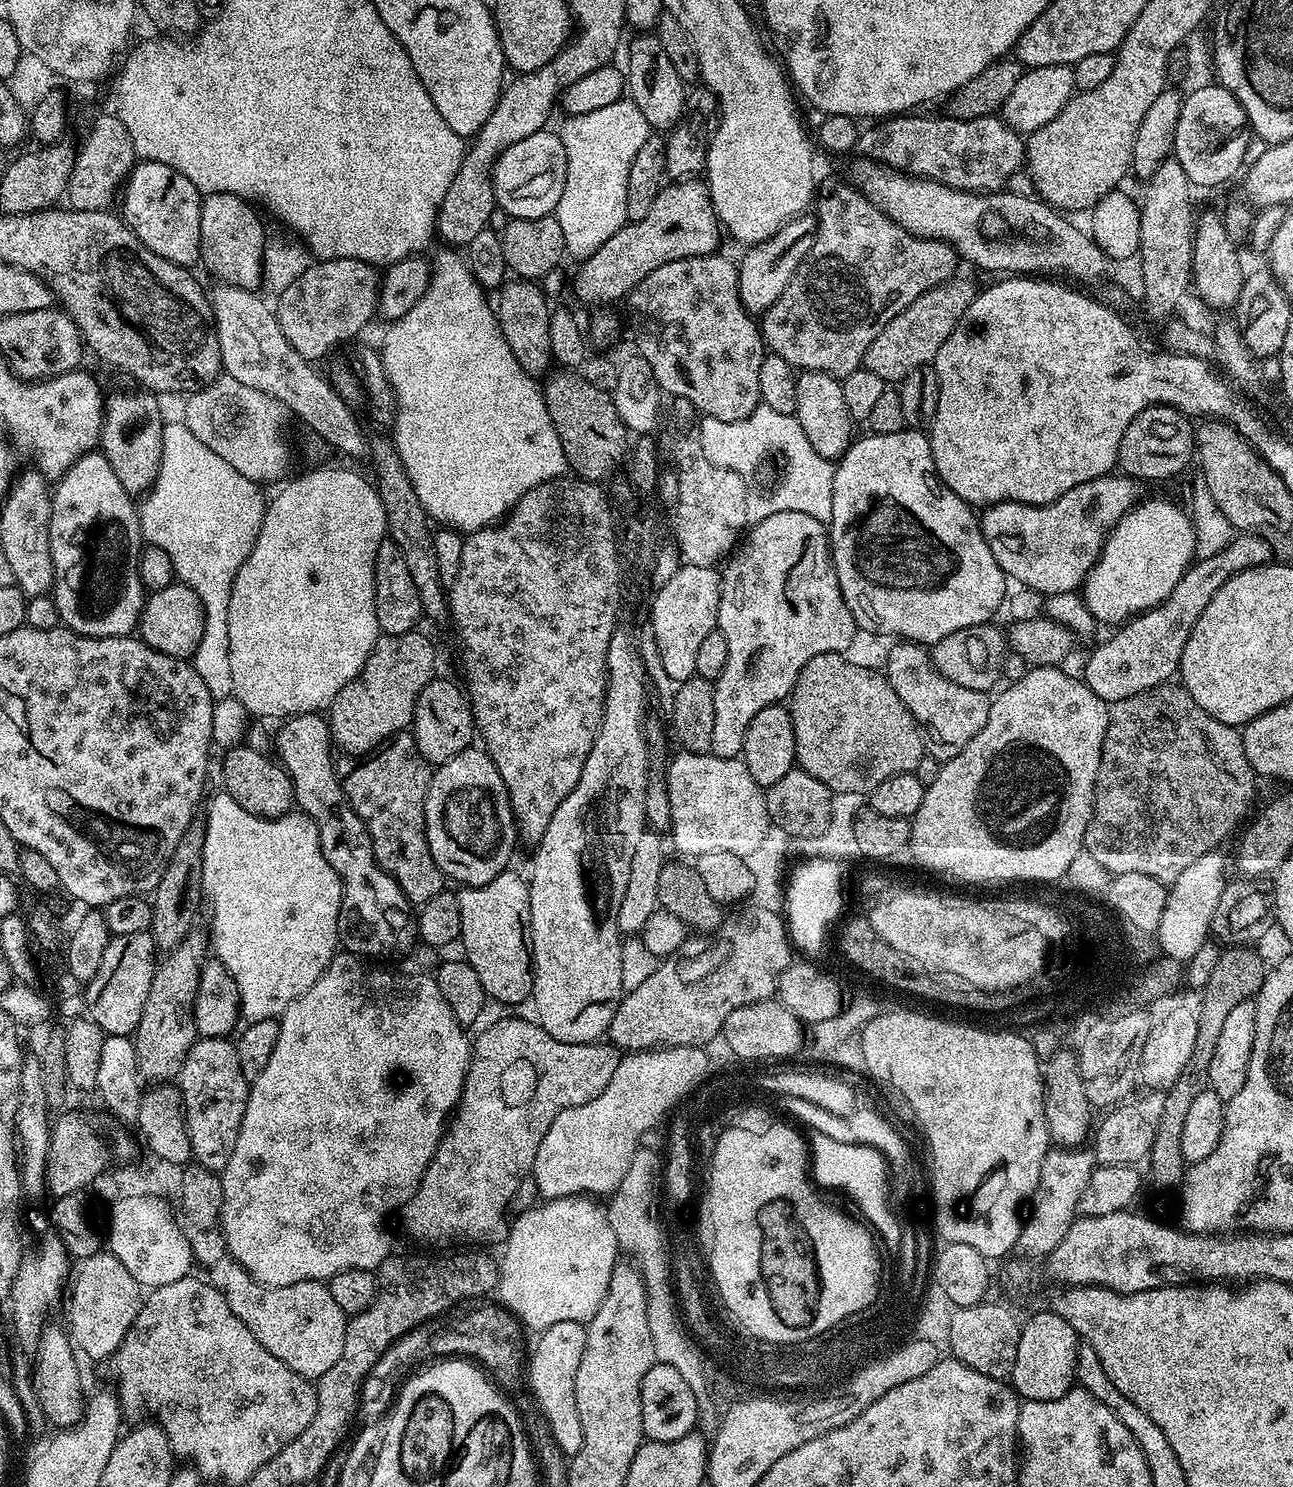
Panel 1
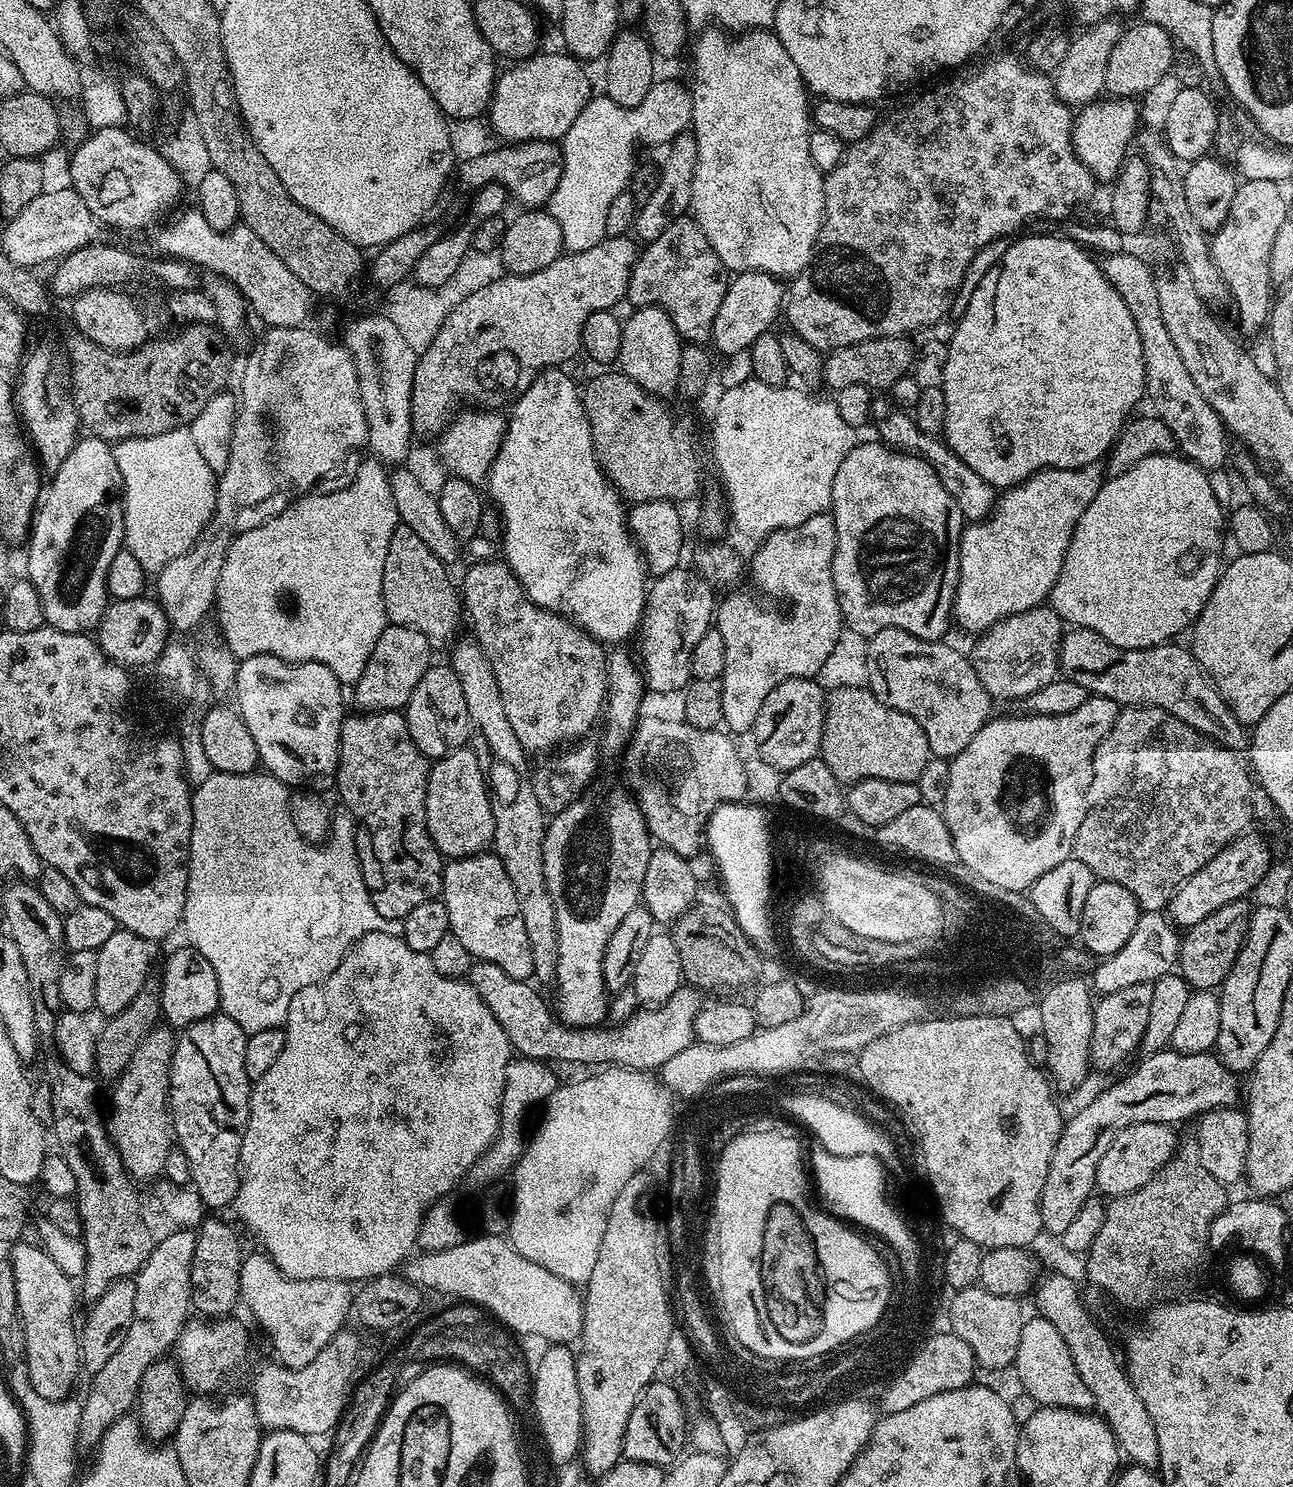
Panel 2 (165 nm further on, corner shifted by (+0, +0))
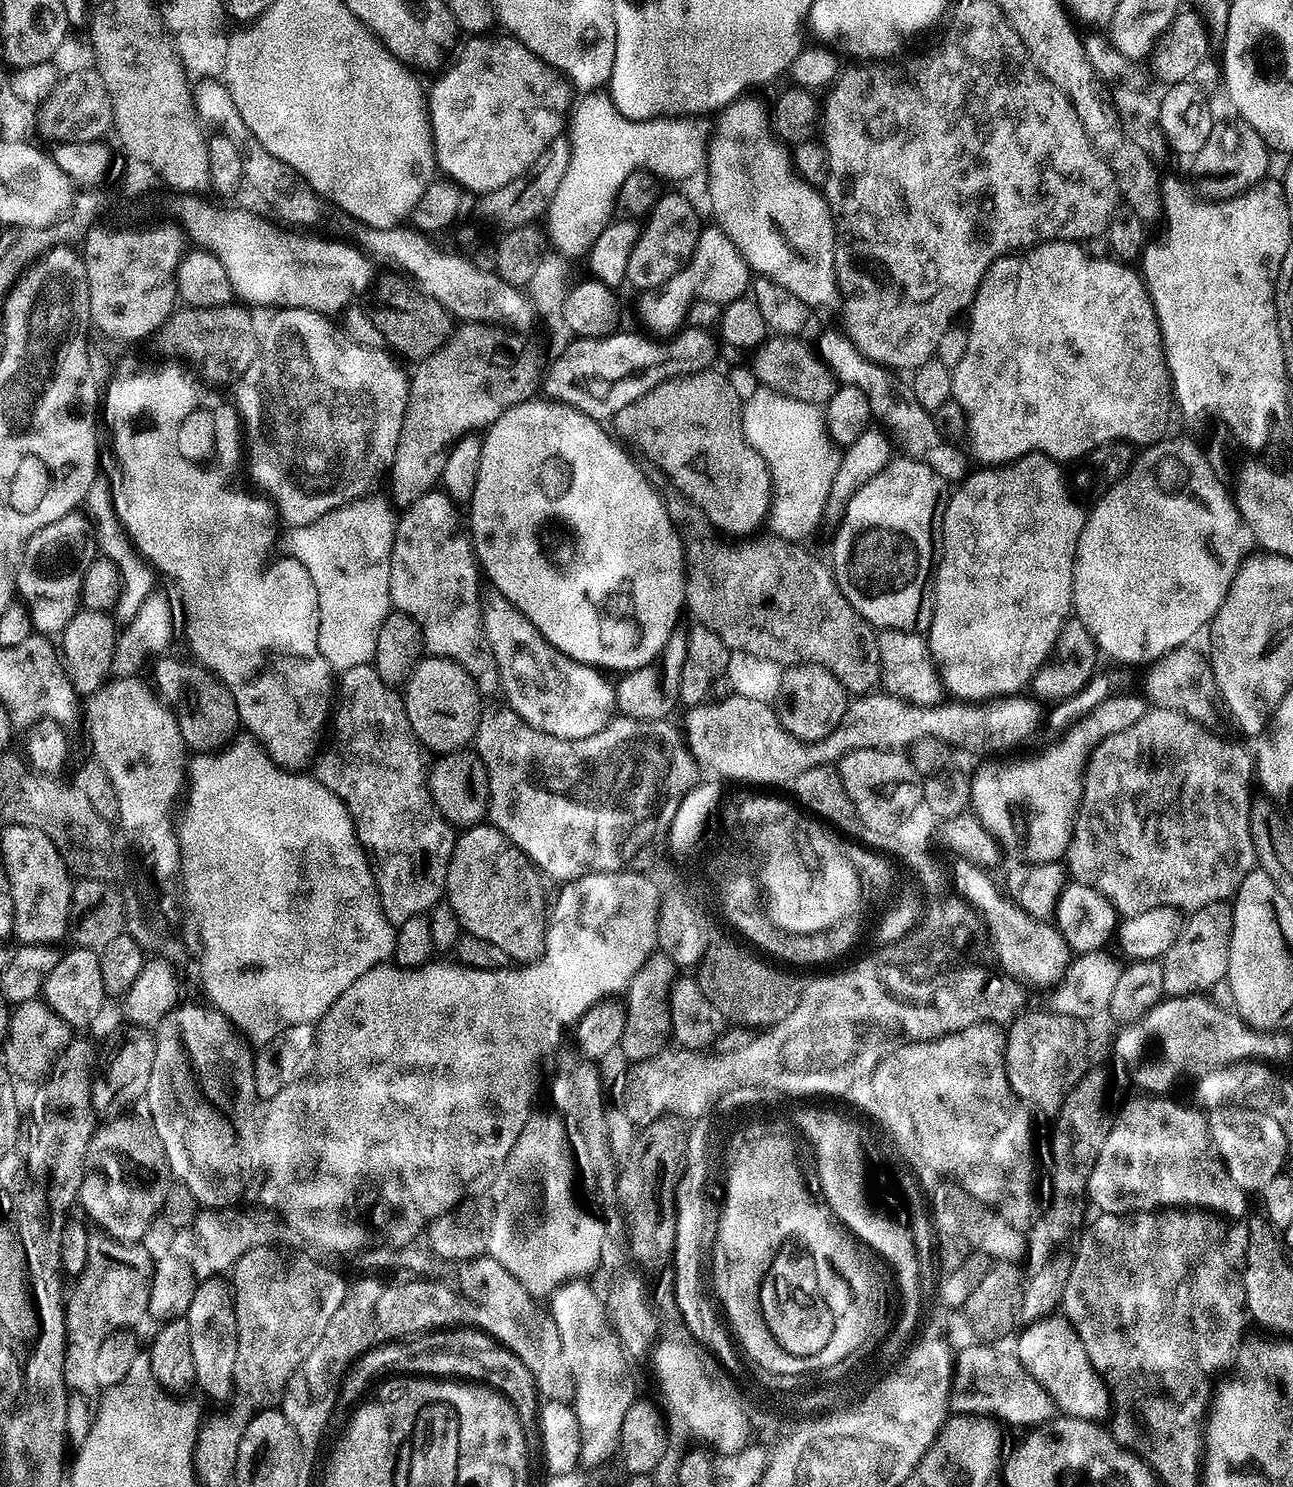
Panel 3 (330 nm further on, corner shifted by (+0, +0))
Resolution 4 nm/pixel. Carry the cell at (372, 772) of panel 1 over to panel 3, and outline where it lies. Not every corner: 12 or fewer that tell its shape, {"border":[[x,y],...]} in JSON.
{"border":[[338,676],[314,775],[388,921],[441,903],[457,833],[403,695]]}

